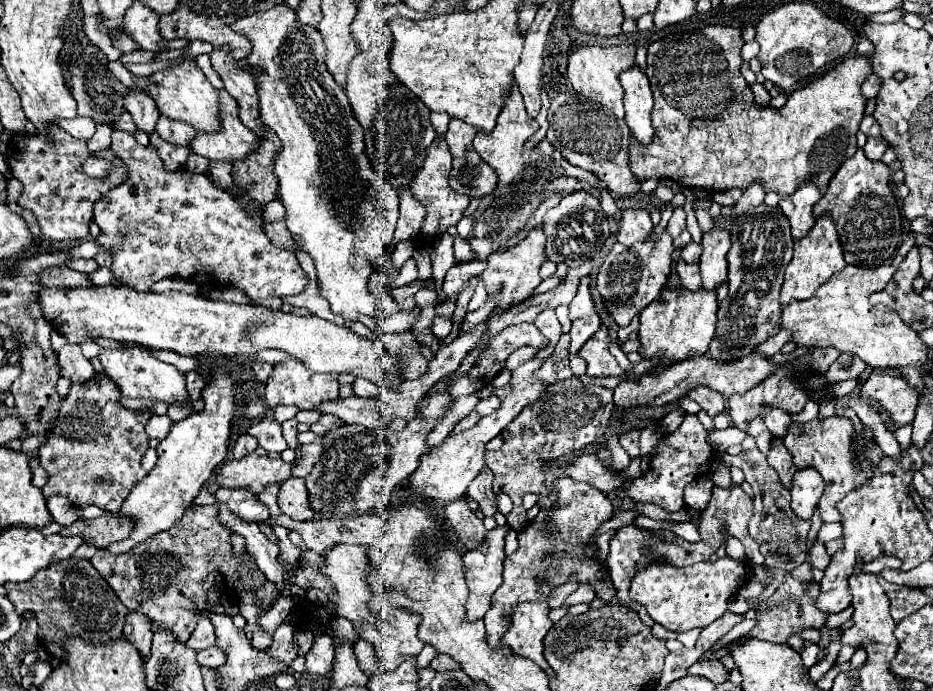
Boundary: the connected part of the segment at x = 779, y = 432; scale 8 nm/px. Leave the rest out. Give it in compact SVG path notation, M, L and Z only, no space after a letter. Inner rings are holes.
M773 409L773 413L769 413L769 417L763 417L763 421L775 437L785 437L787 429L793 425L793 419L785 417L785 413L777 413L777 409Z

